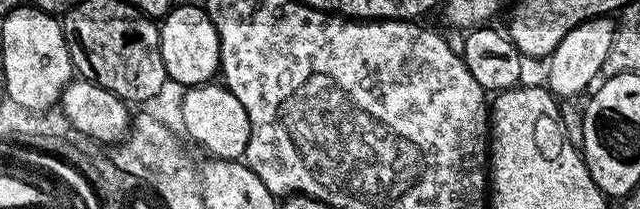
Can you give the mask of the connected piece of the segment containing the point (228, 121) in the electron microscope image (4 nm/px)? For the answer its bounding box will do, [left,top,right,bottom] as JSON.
[182,84,250,159]

